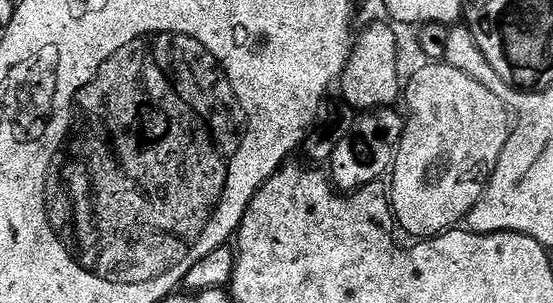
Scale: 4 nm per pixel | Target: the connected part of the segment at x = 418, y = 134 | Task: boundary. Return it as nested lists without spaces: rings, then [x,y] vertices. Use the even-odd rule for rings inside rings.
[[[424,62],[420,66],[424,72],[416,68],[411,73],[411,76],[406,80],[406,87],[403,89],[402,96],[406,101],[408,99],[408,108],[412,113],[408,116],[408,125],[403,125],[402,135],[398,140],[398,151],[394,156],[394,173],[396,172],[396,181],[392,184],[392,192],[390,191],[390,212],[396,220],[409,232],[410,235],[416,236],[412,238],[431,238],[440,235],[442,232],[446,232],[457,227],[456,224],[465,219],[467,214],[477,202],[480,201],[480,196],[484,193],[485,181],[492,175],[492,170],[496,166],[496,159],[500,156],[500,153],[504,149],[504,143],[508,140],[510,135],[510,117],[507,112],[506,106],[502,104],[501,99],[497,95],[493,94],[484,86],[481,82],[476,82],[474,78],[468,74],[464,74],[462,70],[455,69],[454,66],[445,62]]]

